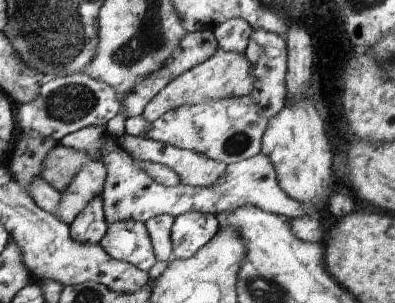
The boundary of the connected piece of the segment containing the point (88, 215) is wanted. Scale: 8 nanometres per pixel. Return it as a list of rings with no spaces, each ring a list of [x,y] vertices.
[[[102,194],[92,198],[92,202],[76,216],[69,228],[70,237],[76,242],[100,243],[109,228],[104,218]]]

